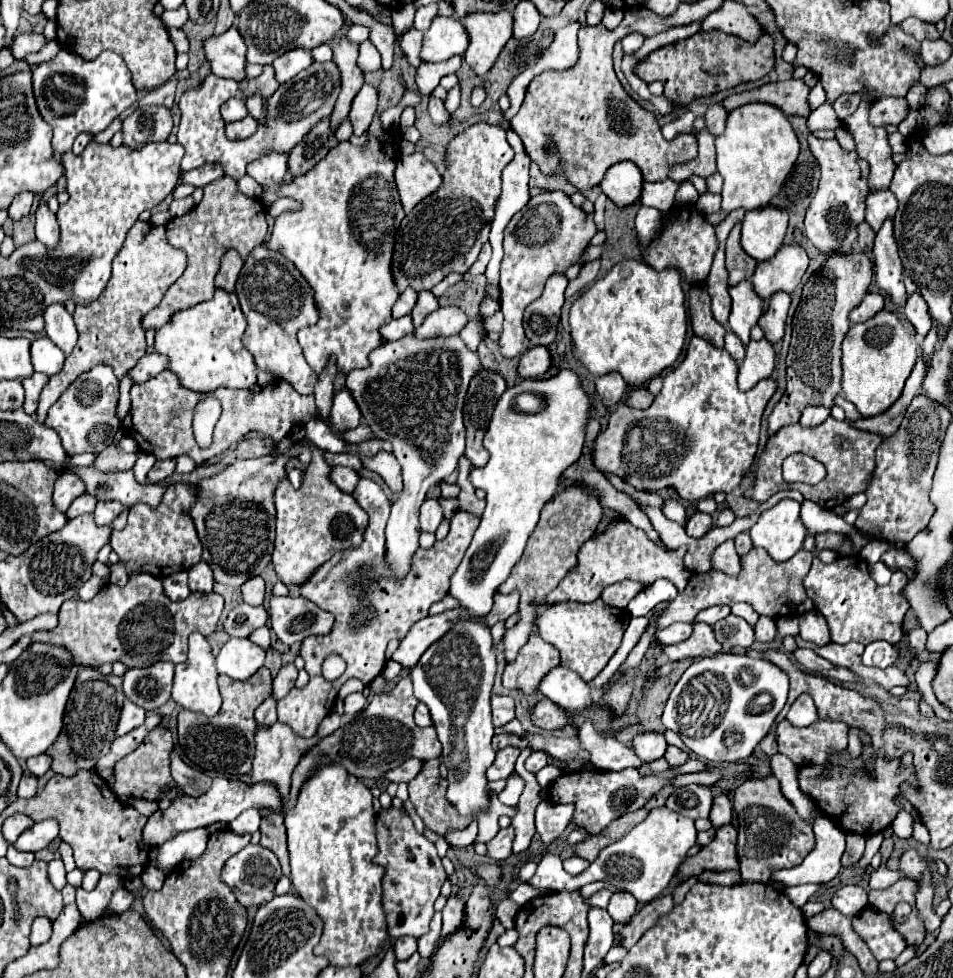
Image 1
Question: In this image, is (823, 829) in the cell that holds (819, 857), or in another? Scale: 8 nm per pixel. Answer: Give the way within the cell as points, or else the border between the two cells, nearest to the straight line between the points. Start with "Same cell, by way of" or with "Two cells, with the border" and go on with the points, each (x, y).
Same cell, by way of (828, 843)

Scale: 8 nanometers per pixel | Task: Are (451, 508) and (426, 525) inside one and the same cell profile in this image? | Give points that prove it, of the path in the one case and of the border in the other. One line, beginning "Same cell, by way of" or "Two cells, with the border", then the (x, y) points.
Two cells, with the border (436, 495), (438, 501), (440, 502), (440, 505), (442, 506), (445, 519)

